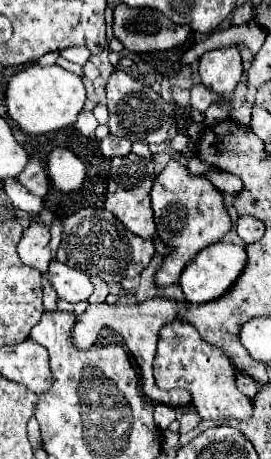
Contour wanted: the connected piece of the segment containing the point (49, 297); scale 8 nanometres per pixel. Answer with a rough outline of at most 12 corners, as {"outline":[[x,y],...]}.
{"outline":[[48,272],[42,274],[44,308],[56,310],[56,290],[48,282]]}

